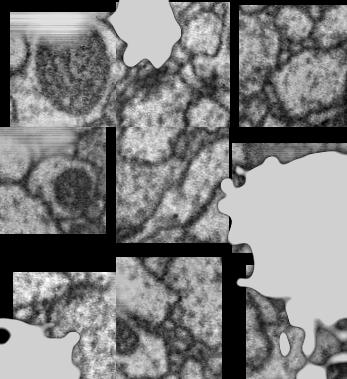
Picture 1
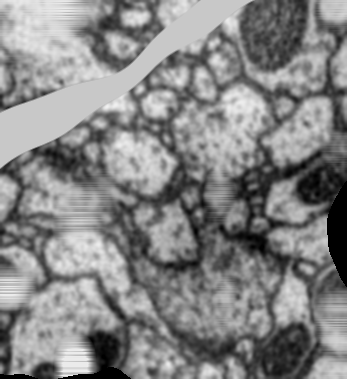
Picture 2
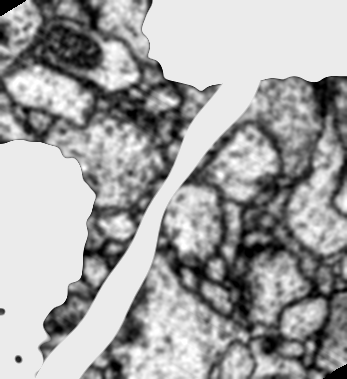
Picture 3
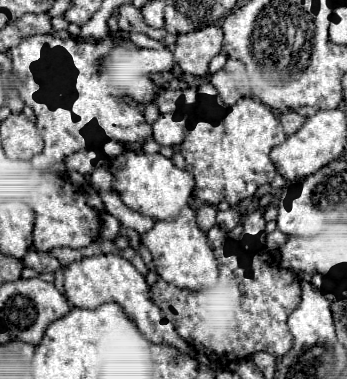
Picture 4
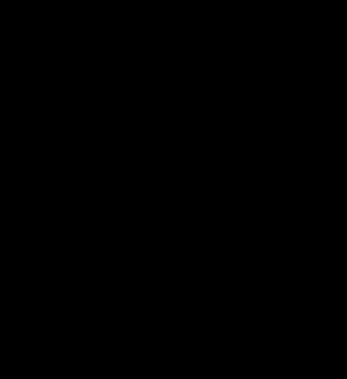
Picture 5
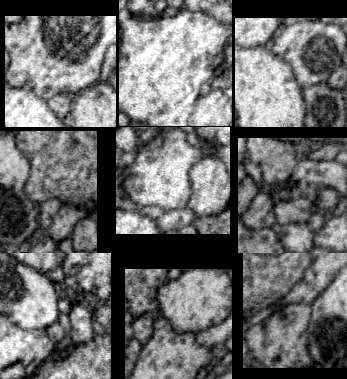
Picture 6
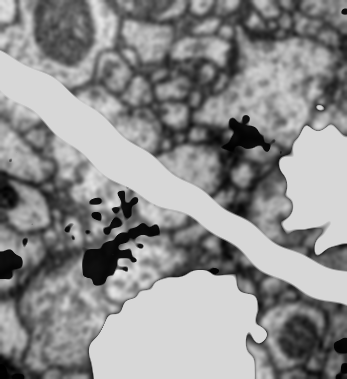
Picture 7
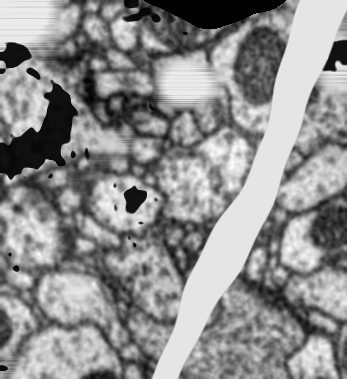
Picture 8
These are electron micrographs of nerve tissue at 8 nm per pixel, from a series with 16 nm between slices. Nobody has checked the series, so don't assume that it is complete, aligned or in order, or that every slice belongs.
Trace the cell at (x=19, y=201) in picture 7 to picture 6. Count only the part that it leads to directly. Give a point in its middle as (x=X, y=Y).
(x=25, y=296)

